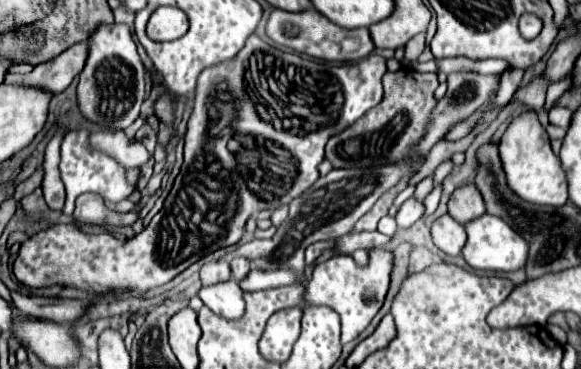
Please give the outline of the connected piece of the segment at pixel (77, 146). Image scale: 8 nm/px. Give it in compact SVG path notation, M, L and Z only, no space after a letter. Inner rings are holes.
M86 127L72 129L64 137L64 141L62 141L62 161L60 161L60 177L62 177L66 191L66 200L62 210L64 214L68 216L73 214L78 195L82 195L86 191L94 191L100 197L113 202L126 199L134 191L134 185L127 182L126 169L120 167L114 161L116 159L112 159L110 155L106 155L102 151L96 151L90 145L90 131ZM98 161L110 161L110 163L98 163Z

